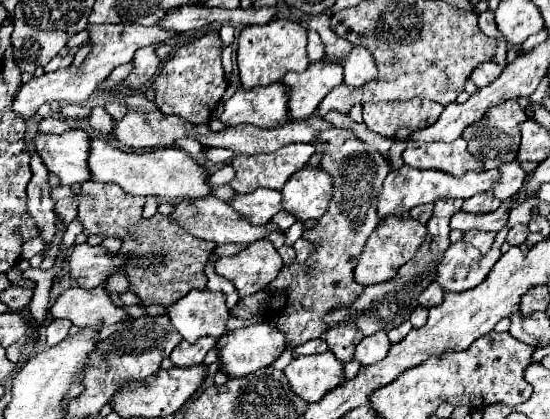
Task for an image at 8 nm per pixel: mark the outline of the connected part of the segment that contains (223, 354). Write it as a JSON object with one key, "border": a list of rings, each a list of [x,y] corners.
{"border":[[[257,322],[253,326],[229,332],[229,334],[219,338],[221,370],[229,378],[241,378],[241,376],[247,376],[251,372],[257,372],[259,368],[271,366],[281,356],[283,350],[285,350],[285,334],[269,322]]]}

